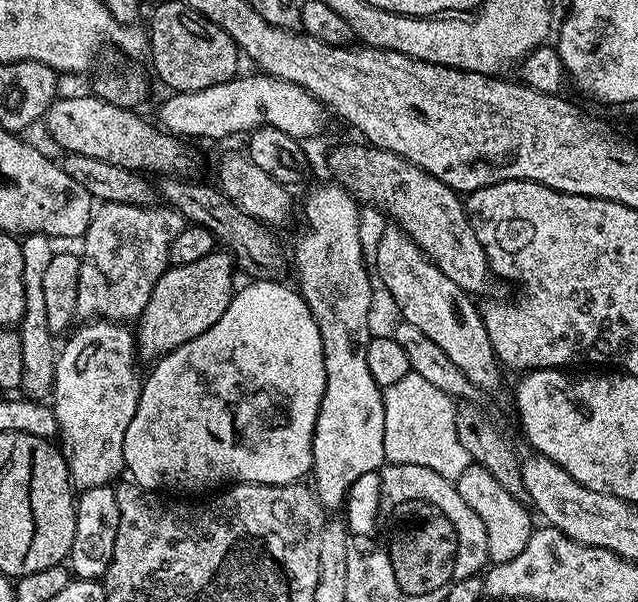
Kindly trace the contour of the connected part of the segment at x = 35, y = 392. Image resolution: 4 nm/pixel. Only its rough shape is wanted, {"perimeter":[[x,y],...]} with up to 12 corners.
{"perimeter":[[46,236],[23,242],[22,392],[46,398],[57,345],[47,325]]}

